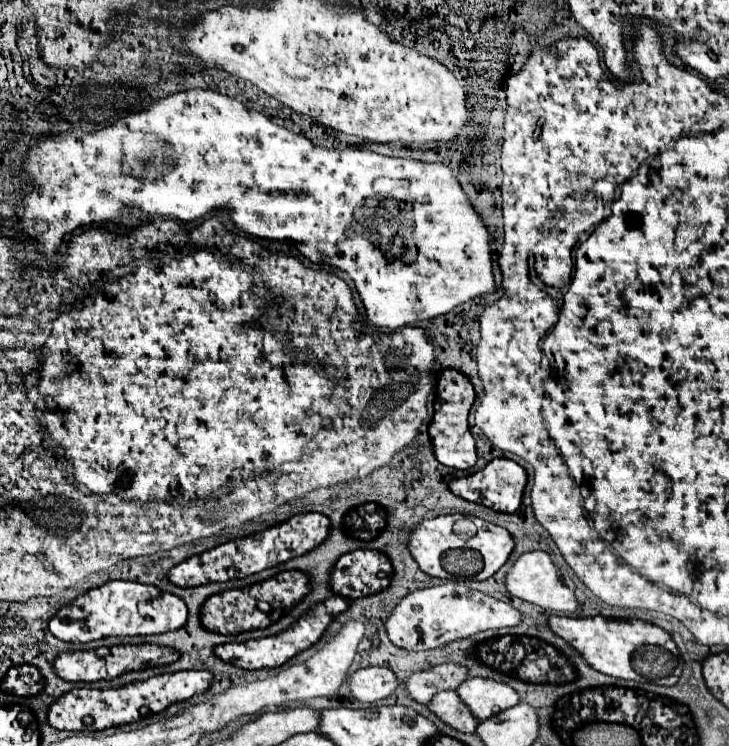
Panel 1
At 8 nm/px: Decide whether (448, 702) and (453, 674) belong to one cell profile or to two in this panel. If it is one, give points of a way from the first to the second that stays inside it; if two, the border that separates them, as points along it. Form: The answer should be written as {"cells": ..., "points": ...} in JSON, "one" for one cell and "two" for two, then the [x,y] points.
{"cells":"two","points":[[427,704],[429,703],[429,701],[431,701],[431,699],[433,699],[433,697],[437,693],[448,690],[455,690]]}

